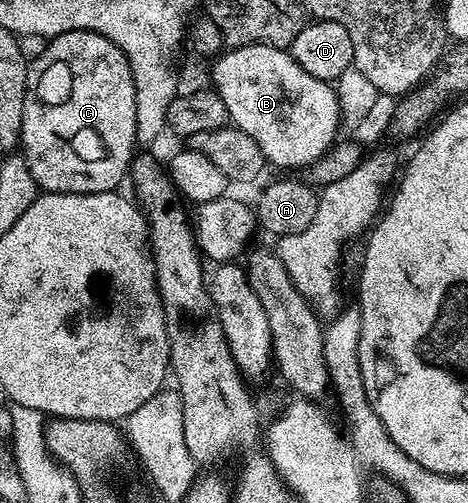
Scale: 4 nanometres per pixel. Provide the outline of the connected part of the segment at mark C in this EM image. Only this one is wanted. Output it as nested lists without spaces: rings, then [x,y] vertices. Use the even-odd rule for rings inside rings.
[[[69,31],[53,36],[50,43],[35,59],[29,60],[26,68],[26,100],[24,101],[24,125],[22,126],[21,154],[26,156],[28,169],[32,169],[32,177],[38,182],[43,192],[51,195],[87,195],[88,193],[104,193],[121,188],[123,179],[127,178],[130,164],[135,158],[134,139],[139,138],[138,122],[136,121],[136,85],[134,74],[128,65],[128,57],[108,37],[95,31]]]

